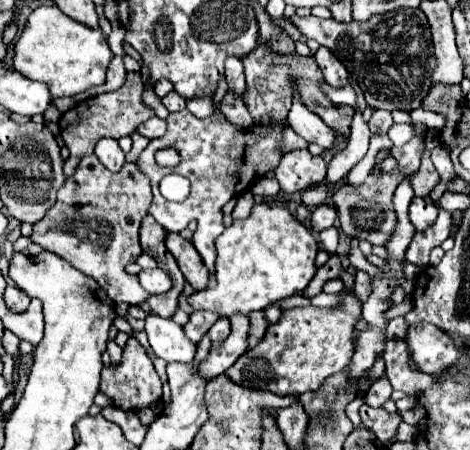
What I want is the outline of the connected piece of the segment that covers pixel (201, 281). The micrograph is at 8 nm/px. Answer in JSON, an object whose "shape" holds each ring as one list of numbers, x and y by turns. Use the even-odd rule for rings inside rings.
{"shape":[[166,233,166,247,168,251,174,255,174,259,178,261,180,271,184,273,186,281,196,289,206,289,208,287,208,271,204,267,204,263,200,261,198,251,194,249,192,241,182,239,178,233]]}

